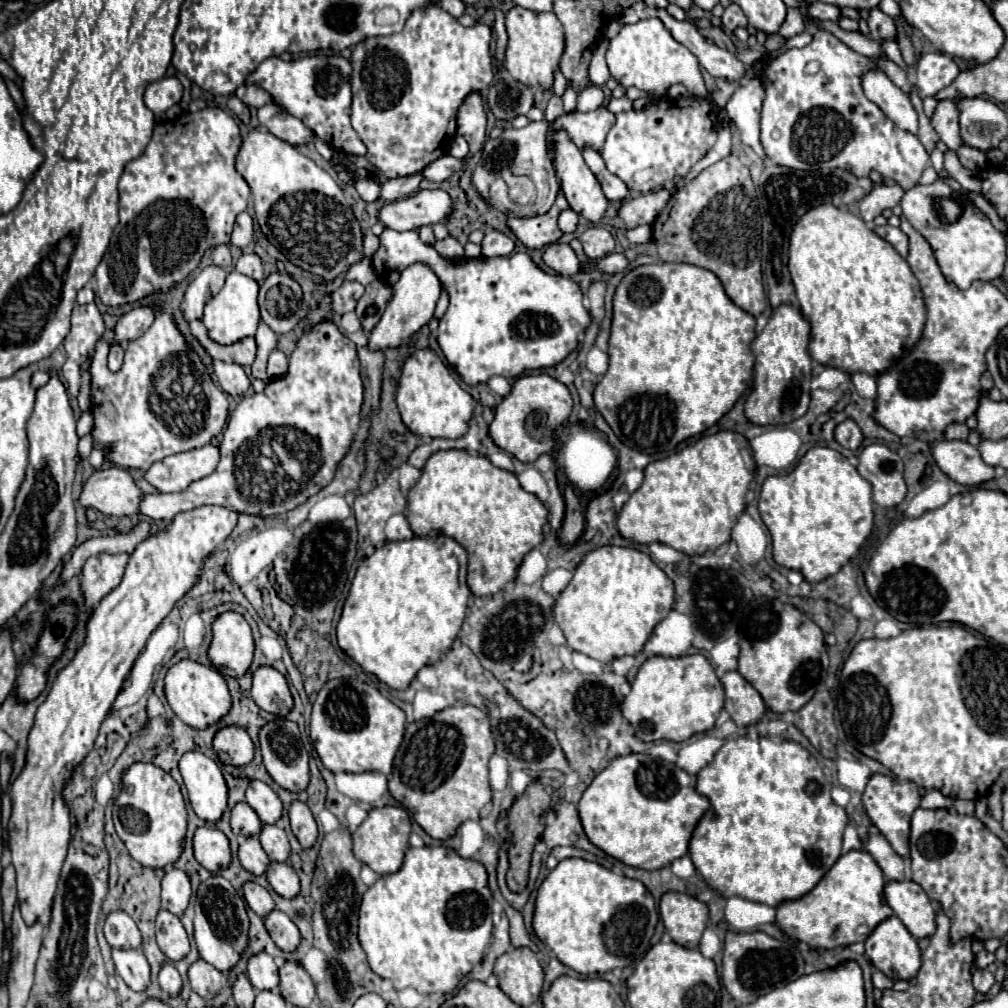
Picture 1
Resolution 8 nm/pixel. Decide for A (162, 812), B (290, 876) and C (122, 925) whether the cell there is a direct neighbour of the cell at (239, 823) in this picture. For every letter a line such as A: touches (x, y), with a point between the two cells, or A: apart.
A: apart
B: apart
C: apart

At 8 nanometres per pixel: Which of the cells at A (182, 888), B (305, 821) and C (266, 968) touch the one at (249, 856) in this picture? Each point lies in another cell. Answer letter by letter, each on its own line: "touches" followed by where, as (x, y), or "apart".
A: apart
B: apart
C: apart

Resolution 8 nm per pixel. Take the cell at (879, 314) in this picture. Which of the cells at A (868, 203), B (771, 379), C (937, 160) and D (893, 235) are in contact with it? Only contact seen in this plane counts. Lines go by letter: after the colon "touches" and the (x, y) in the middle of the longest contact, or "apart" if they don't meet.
A: touches (863, 220)
B: touches (809, 333)
C: apart
D: touches (888, 242)

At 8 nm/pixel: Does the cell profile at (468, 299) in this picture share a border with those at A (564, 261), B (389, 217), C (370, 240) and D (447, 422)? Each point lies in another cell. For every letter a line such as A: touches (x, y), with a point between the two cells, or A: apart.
A: touches (563, 274)
B: touches (400, 231)
C: touches (378, 247)
D: touches (453, 373)

